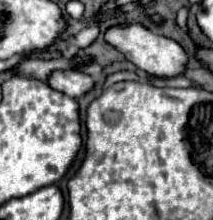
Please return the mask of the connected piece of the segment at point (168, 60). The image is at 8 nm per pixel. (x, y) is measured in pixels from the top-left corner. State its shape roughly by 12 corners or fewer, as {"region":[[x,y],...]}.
{"region":[[143,25],[111,27],[107,43],[153,77],[179,77],[185,49]]}

